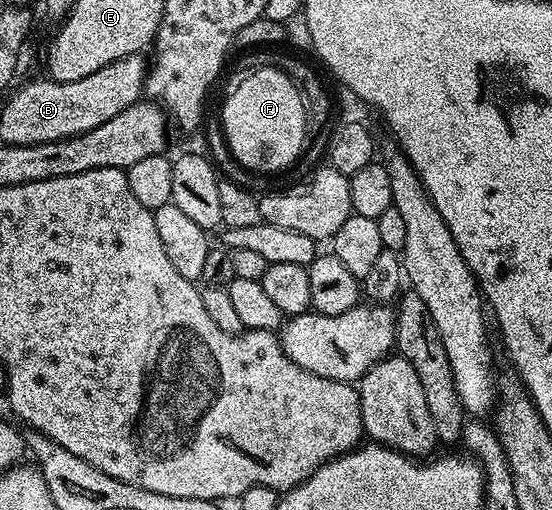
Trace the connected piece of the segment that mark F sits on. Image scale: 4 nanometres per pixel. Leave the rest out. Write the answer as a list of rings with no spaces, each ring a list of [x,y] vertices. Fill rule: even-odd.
[[[279,67],[256,68],[246,74],[223,102],[220,117],[232,155],[256,173],[269,174],[288,167],[301,154],[308,138],[299,85]]]

